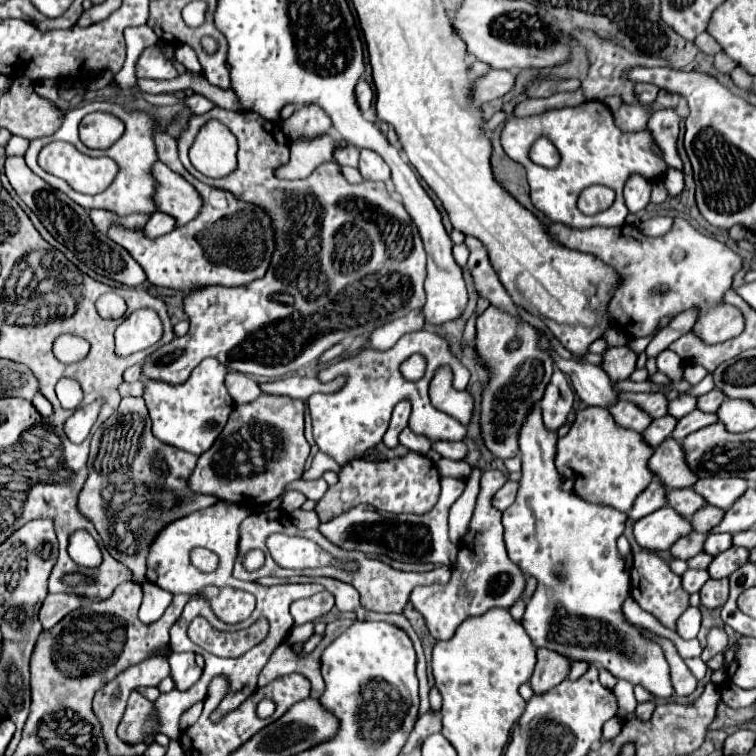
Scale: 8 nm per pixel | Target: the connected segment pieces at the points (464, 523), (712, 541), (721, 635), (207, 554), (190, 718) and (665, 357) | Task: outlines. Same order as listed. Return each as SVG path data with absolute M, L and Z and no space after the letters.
M473 467L471 475L467 477L467 489L457 499L457 503L451 507L449 513L449 539L453 543L461 543L461 537L465 537L469 529L469 517L473 517L473 505L477 501L477 489L481 481L481 469Z
M709 533L707 541L705 541L705 553L717 555L717 553L723 553L725 549L729 549L731 545L733 545L731 533Z
M711 629L707 635L707 647L701 653L703 663L707 663L711 657L715 657L717 653L727 649L727 635L723 629Z
M195 548L191 551L191 563L200 571L212 572L217 569L219 558L208 549Z
M201 701L201 703L195 703L193 707L189 707L189 709L181 715L181 731L185 731L185 729L193 727L193 725L197 723L197 719L199 719L201 711L203 711L203 701Z
M665 349L665 351L661 351L661 353L657 355L657 369L663 371L663 373L667 373L675 383L681 381L683 365L681 365L681 359L679 359L673 351Z

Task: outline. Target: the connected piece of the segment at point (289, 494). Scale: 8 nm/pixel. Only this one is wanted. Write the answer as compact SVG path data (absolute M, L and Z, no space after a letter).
M285 491L283 493L283 503L281 503L281 509L283 509L283 511L287 511L287 513L291 513L293 509L299 509L306 500L306 497L298 491Z

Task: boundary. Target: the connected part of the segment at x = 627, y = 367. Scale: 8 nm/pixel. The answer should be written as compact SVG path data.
M625 345L607 349L601 367L613 381L623 381L635 371L635 363L637 363L637 353Z

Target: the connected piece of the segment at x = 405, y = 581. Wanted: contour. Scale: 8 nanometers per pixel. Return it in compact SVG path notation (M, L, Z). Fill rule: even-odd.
M303 531L301 533L303 537L315 541L317 545L321 545L323 549L327 549L329 553L333 553L335 557L347 557L347 559L355 559L359 561L359 571L355 573L345 573L337 567L327 566L323 569L315 569L315 575L325 575L325 577L331 577L340 581L345 581L349 585L353 585L359 595L361 595L361 607L367 609L367 611L377 611L377 613L399 613L403 615L403 609L405 605L409 603L409 593L419 587L419 585L435 585L435 583L441 583L445 585L445 581L449 581L451 577L451 567L439 567L439 569L433 569L429 573L403 573L403 571L397 571L393 567L389 567L387 563L379 561L379 559L373 559L373 557L367 557L365 553L361 551L349 551L349 549L341 549L337 545L333 545L325 535L321 535L319 531Z

